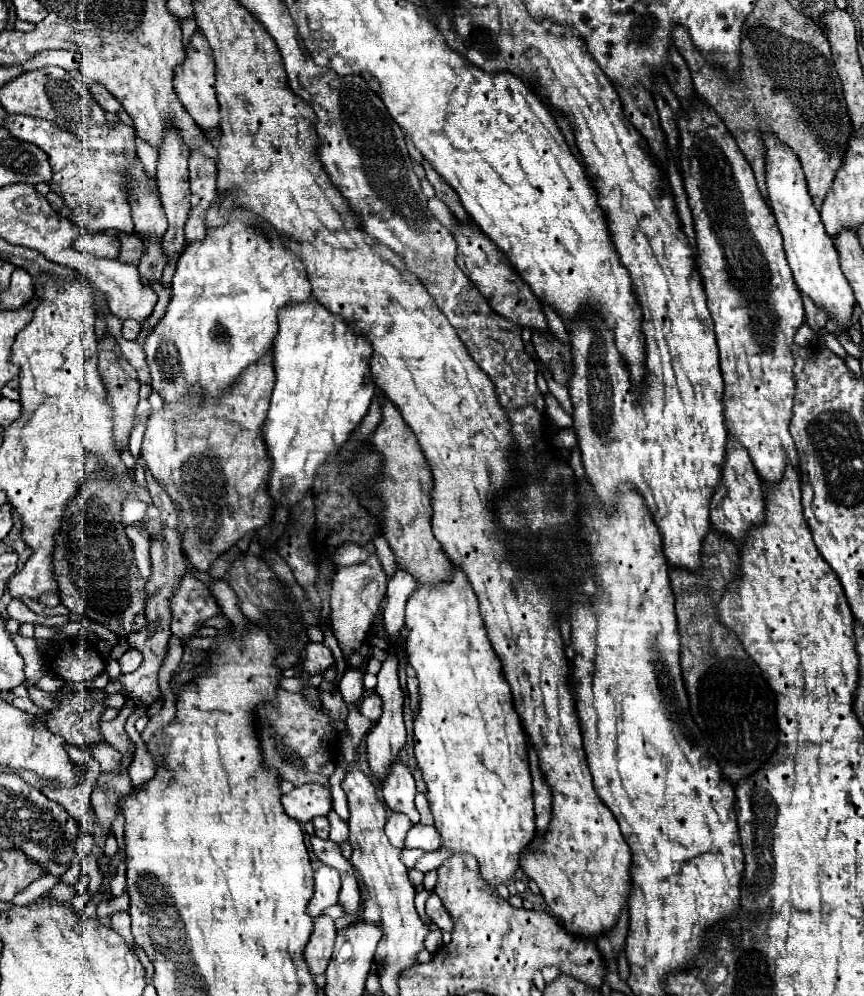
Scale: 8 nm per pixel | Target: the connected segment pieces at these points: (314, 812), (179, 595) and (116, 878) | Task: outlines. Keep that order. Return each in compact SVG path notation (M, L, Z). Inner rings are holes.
M303 784L285 794L281 804L291 818L305 824L331 810L331 790L321 788L321 784Z
M185 574L179 580L179 586L173 590L171 614L171 632L181 638L201 628L207 618L217 616L219 606L209 596L209 586L205 582L193 574Z
M125 862L119 864L119 870L111 878L111 892L113 896L121 896L125 890Z

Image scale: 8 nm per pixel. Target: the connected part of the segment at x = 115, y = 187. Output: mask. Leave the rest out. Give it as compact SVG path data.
M95 110L91 112L91 128L86 133L90 134L87 142L77 140L71 132L57 128L57 124L47 122L43 118L33 118L33 116L23 116L23 114L9 114L5 118L3 128L25 142L37 144L43 152L47 152L53 178L49 180L49 188L63 198L63 204L71 208L69 220L77 222L83 234L93 234L101 230L121 230L121 232L134 231L133 220L131 220L131 208L127 204L127 192L123 188L125 182L125 172L129 166L133 166L133 160L137 158L135 154L135 144L133 136L135 130L117 124L117 126L107 126L107 124L95 126Z

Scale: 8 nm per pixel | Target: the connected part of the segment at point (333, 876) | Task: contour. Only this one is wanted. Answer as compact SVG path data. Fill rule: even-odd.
M321 866L315 872L315 894L307 906L307 914L311 918L321 916L321 912L333 904L337 904L337 896L339 896L339 888L341 888L341 878L339 872L335 868L329 866Z

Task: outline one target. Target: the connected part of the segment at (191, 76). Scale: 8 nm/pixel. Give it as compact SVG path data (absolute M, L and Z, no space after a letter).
M197 30L191 38L191 42L187 44L187 54L185 60L175 68L175 76L173 76L173 88L181 100L181 104L185 106L185 110L191 114L191 118L203 128L207 130L207 134L217 142L219 140L219 102L217 102L217 94L215 94L215 60L213 60L213 52L209 48L209 42L205 40L205 36Z

